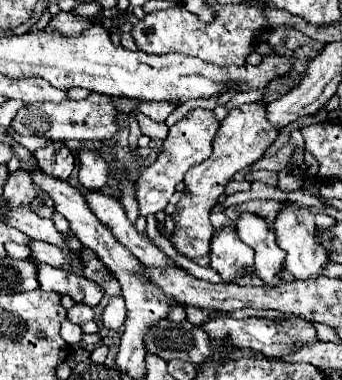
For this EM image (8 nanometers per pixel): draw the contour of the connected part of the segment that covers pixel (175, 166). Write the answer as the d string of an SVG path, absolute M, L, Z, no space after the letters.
M204 109L190 111L180 123L170 127L158 159L150 167L146 167L144 173L136 181L134 197L138 201L140 215L144 215L144 217L154 215L168 205L168 199L174 195L176 185L184 179L184 173L192 165L198 165L200 161L204 161L208 157L208 153L212 153L212 139L216 135L218 127L220 127L220 123L216 121L214 111L204 111Z

